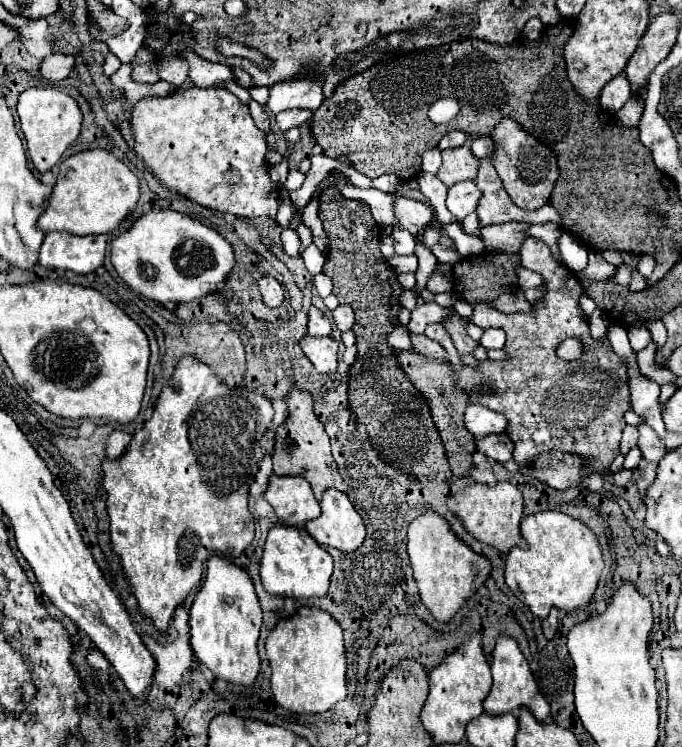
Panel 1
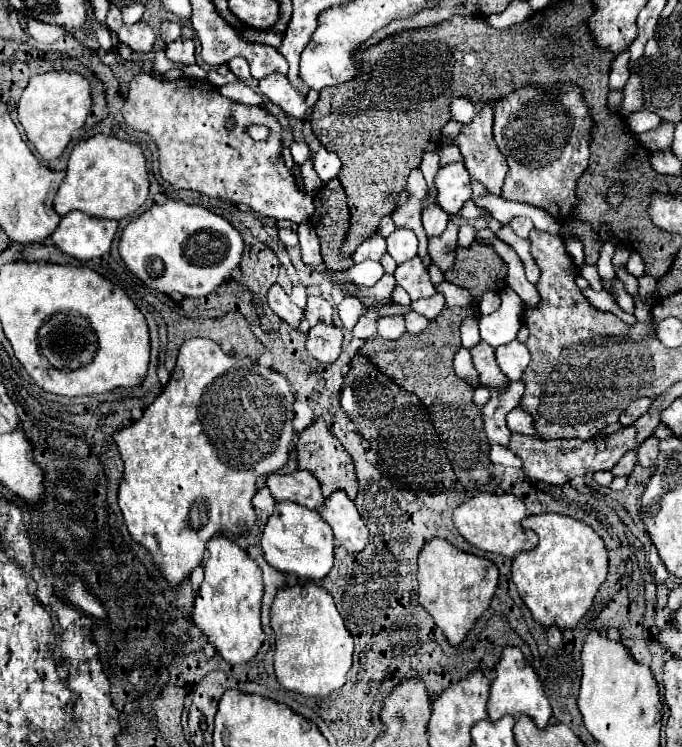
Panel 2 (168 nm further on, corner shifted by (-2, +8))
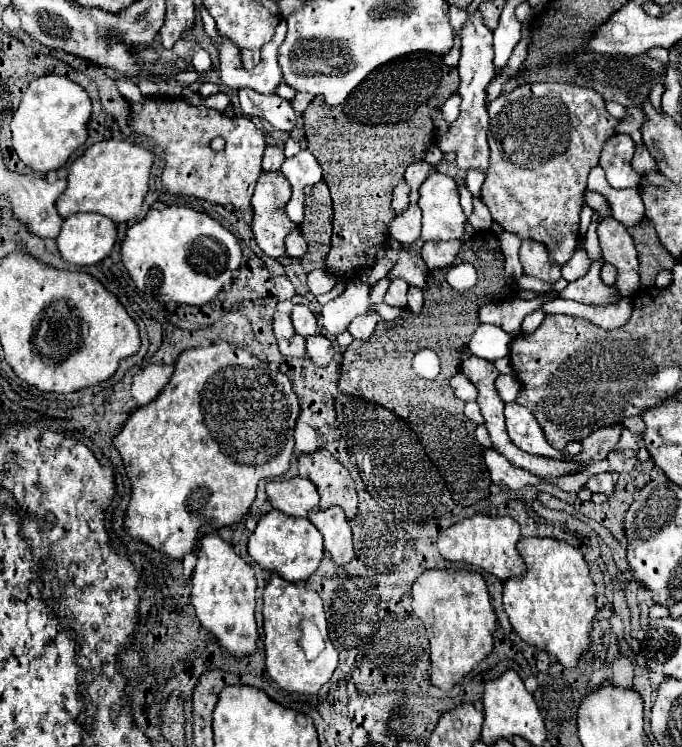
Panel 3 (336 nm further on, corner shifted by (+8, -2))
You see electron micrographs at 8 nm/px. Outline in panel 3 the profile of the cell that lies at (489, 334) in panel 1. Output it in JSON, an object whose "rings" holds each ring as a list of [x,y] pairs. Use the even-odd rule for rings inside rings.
{"rings":[[[480,325],[476,329],[476,333],[472,335],[468,349],[472,351],[472,355],[478,355],[488,361],[498,361],[502,357],[508,357],[510,341],[512,341],[512,337],[508,333],[504,333],[500,327]]]}

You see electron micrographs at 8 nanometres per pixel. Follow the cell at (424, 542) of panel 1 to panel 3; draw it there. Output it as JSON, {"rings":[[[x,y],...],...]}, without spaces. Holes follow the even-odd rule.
{"rings":[[[430,569],[412,585],[412,609],[424,621],[430,639],[430,683],[452,689],[466,673],[492,653],[496,615],[490,605],[486,581],[480,573]]]}

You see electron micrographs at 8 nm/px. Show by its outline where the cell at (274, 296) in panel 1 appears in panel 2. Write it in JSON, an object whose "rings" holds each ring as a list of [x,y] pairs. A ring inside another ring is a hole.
{"rings":[[[274,283],[270,289],[268,289],[268,305],[270,309],[280,317],[284,319],[286,323],[290,323],[292,327],[298,327],[300,325],[300,319],[302,319],[302,311],[290,301],[290,297],[284,293],[284,289]]]}

